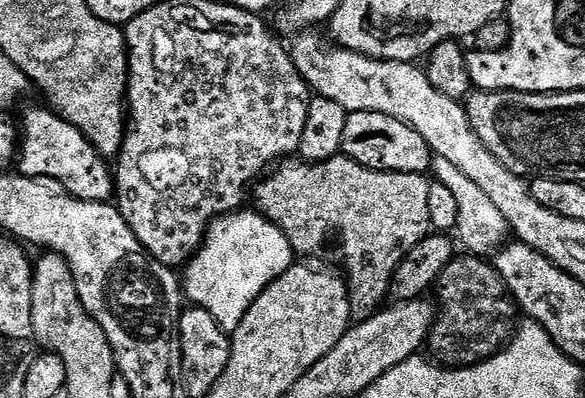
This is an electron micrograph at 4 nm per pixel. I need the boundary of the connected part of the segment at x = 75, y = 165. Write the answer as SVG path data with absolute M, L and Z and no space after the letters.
M42 107L29 109L23 116L23 124L21 120L18 175L54 182L67 195L74 196L77 200L110 201L116 195L116 190L115 177L108 161L100 156L81 134L81 130L77 130L77 126L62 120L50 107Z

